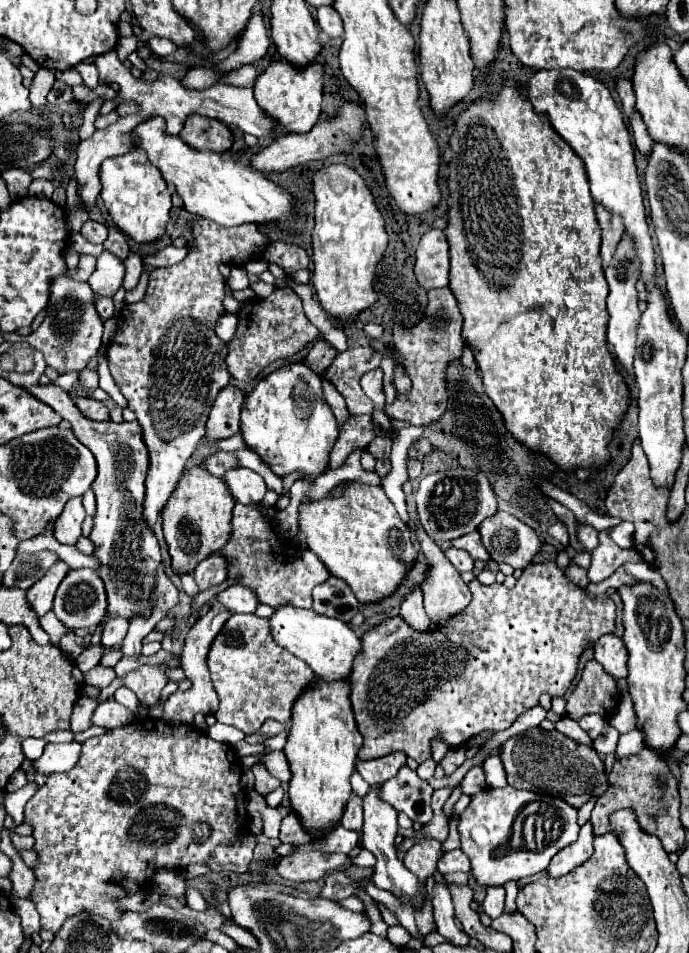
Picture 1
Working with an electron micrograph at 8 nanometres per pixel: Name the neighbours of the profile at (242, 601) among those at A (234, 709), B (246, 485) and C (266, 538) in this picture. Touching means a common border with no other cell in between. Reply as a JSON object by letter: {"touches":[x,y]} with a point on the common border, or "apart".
{"A":{"touches":[242,612]},"B":"apart","C":{"touches":[248,589]}}

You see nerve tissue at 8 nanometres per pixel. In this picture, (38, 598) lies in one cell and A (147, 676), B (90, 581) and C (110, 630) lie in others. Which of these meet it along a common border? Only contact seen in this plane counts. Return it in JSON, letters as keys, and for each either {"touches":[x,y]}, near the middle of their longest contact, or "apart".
{"A":"apart","B":{"touches":[57,589]},"C":"apart"}

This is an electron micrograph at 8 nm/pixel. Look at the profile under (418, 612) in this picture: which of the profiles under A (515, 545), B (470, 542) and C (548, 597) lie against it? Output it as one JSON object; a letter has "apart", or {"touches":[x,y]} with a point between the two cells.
{"A":"apart","B":"apart","C":{"touches":[413,627]}}

